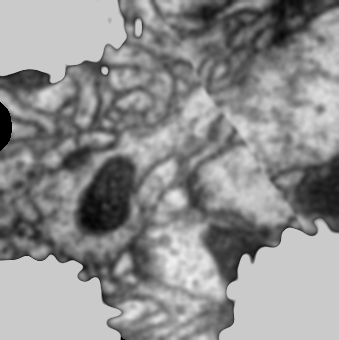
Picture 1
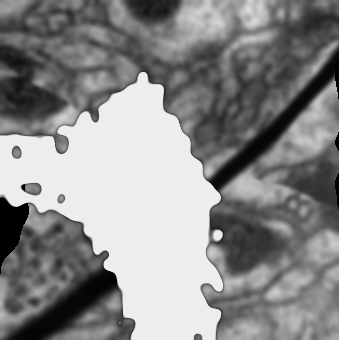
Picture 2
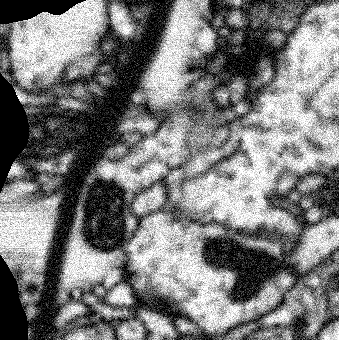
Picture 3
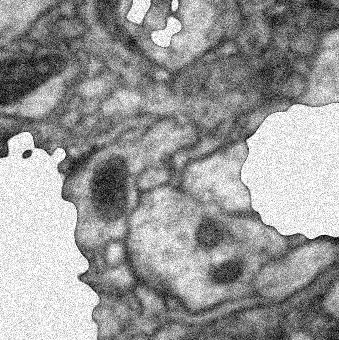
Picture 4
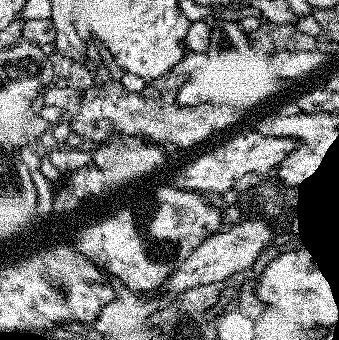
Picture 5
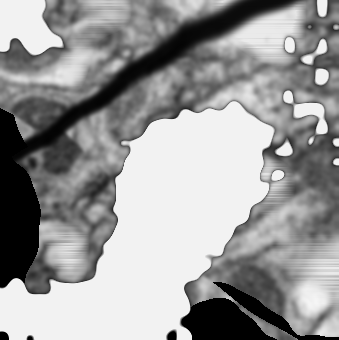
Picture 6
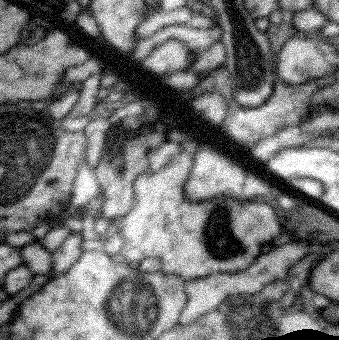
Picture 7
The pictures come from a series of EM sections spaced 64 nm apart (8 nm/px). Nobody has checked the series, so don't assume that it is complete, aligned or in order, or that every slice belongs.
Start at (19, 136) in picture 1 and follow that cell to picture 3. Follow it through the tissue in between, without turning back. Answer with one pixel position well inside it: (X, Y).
(14, 190)

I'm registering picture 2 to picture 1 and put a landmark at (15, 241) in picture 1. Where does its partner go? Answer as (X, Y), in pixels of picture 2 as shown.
(57, 286)

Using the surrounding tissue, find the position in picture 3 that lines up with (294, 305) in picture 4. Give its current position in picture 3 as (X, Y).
(306, 286)

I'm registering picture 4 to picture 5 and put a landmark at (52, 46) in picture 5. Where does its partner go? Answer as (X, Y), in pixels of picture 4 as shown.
(79, 42)

